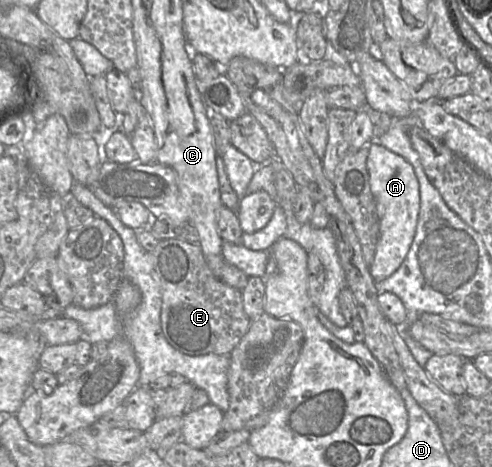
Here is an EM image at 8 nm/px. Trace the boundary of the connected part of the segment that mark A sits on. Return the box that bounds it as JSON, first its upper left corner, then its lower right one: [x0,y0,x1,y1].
[367,143,420,282]

